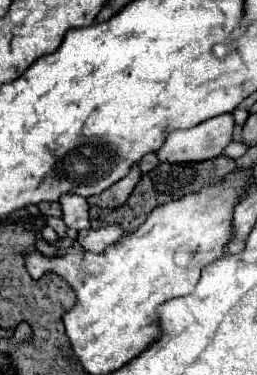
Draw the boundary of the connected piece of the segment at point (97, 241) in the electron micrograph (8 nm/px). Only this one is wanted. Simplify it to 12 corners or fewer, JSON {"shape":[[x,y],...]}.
{"shape":[[121,225],[89,229],[77,241],[91,253],[103,253],[125,235]]}

